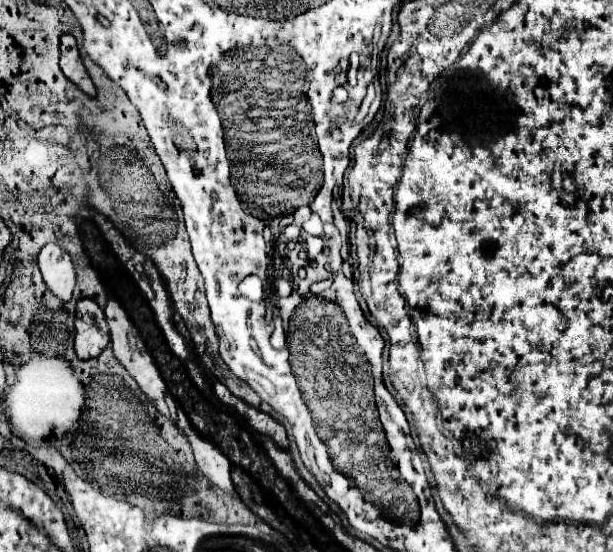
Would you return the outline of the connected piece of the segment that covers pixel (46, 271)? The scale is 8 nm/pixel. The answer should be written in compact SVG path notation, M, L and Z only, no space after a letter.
M45 244L39 252L39 268L49 290L61 300L71 300L75 288L75 268L71 256L59 244Z

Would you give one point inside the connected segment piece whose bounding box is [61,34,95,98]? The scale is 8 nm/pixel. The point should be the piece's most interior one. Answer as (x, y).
(71, 64)

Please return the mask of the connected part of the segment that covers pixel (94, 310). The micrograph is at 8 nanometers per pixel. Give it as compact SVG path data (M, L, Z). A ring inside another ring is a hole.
M91 298L79 300L77 310L79 310L79 318L75 322L77 326L75 352L83 360L97 358L101 350L109 344L109 328L103 310Z

